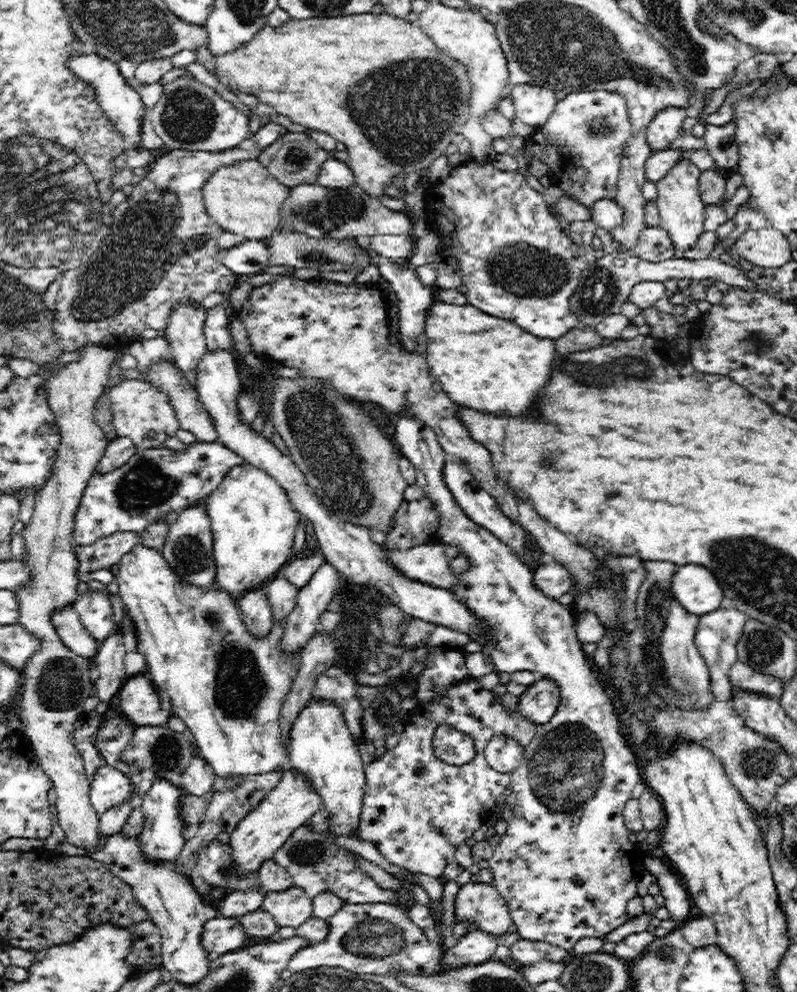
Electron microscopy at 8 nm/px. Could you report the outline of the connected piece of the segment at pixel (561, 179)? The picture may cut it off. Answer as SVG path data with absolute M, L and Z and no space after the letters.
M604 90L569 92L562 100L557 100L553 114L535 135L525 138L525 154L531 161L539 160L549 166L553 186L592 208L598 200L615 200L618 175L621 169L623 148L631 137L631 122L622 95Z

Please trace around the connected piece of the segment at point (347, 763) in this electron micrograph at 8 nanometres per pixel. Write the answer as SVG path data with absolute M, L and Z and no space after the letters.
M311 698L292 723L286 769L300 773L312 791L324 800L324 812L332 816L332 830L342 836L352 836L352 830L361 824L366 774L358 746L342 711L326 700Z

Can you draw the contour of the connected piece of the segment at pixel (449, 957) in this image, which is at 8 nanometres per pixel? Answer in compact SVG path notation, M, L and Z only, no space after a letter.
M480 929L468 931L459 937L456 945L444 951L441 958L441 969L449 970L468 965L482 964L495 958L497 947L496 935L482 932Z

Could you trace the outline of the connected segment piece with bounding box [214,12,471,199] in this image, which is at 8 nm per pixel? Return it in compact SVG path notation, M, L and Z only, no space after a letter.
M386 12L304 20L291 18L281 25L267 24L255 33L252 40L239 45L238 49L224 54L216 54L214 57L216 59L216 78L219 78L218 80L233 92L254 95L260 99L261 103L264 102L264 104L270 105L277 114L290 118L296 124L326 132L326 134L333 136L337 142L342 142L346 146L345 151L348 153L347 165L354 173L355 184L361 185L364 191L370 193L370 195L376 195L378 199L384 195L386 186L394 184L396 176L405 178L412 172L421 171L425 173L425 170L436 158L440 158L445 154L446 147L452 142L452 136L454 136L454 133L461 132L462 125L468 118L468 96L471 92L471 84L468 81L468 76L465 76L466 69L464 65L439 51L432 39L428 38L428 35L422 31L417 22L410 23Z

